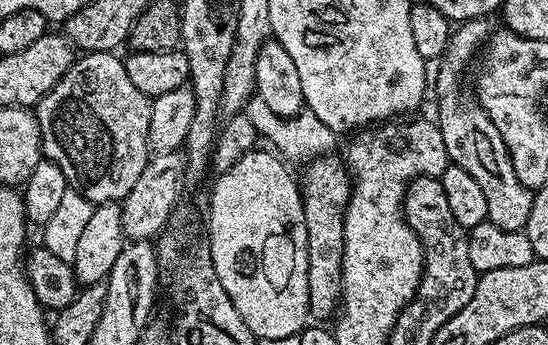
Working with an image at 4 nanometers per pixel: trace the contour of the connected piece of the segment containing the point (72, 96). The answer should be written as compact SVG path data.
M85 52L73 59L70 70L34 105L40 127L43 159L54 162L70 188L82 193L92 205L123 202L150 159L148 131L152 100L130 82L123 59L116 52Z

